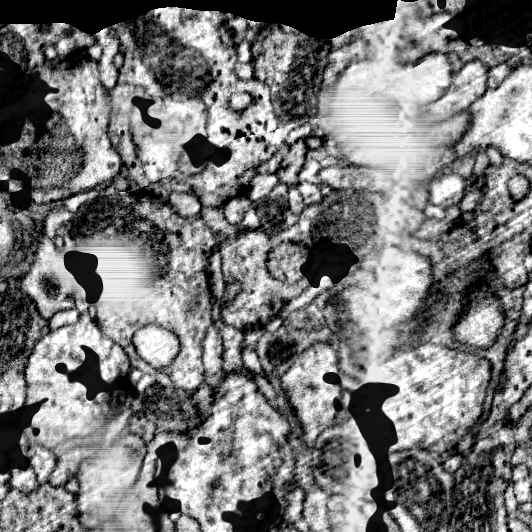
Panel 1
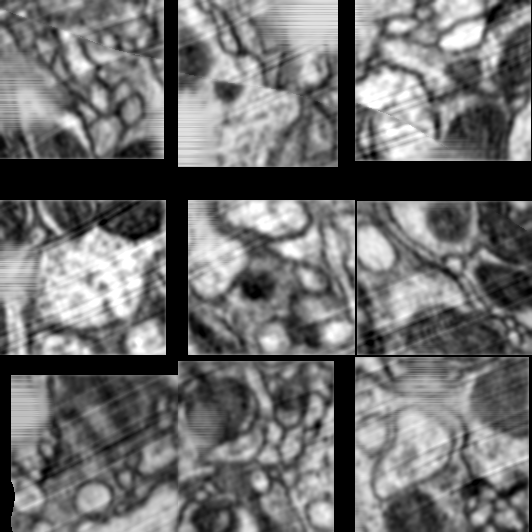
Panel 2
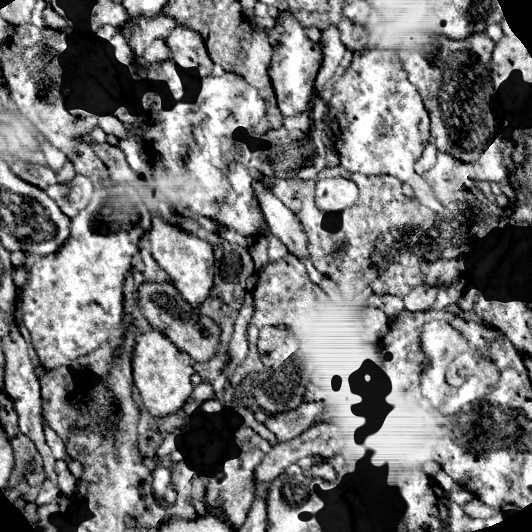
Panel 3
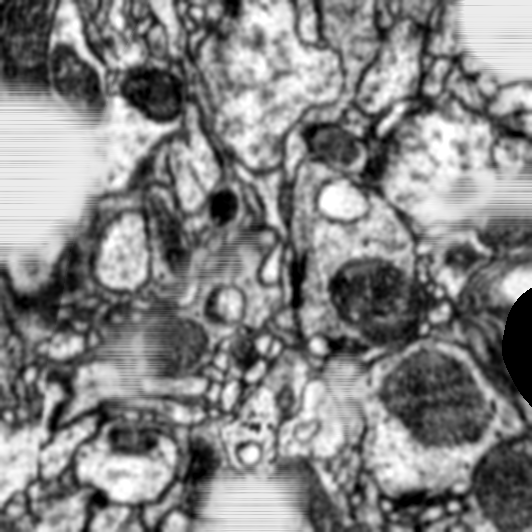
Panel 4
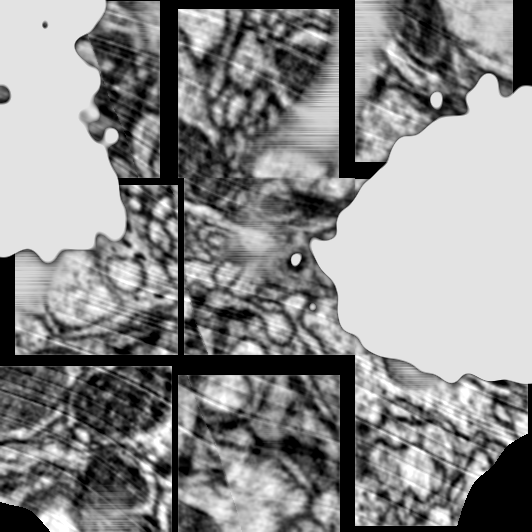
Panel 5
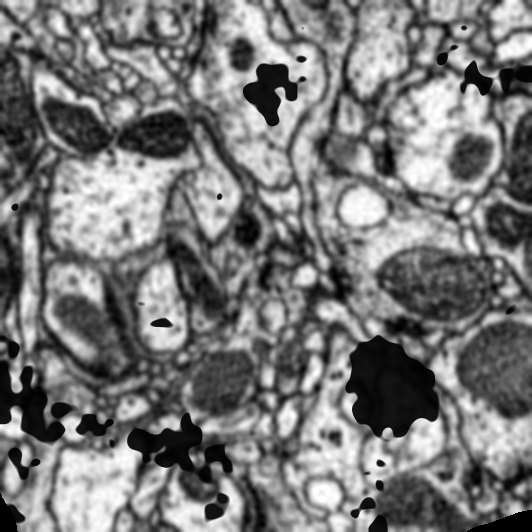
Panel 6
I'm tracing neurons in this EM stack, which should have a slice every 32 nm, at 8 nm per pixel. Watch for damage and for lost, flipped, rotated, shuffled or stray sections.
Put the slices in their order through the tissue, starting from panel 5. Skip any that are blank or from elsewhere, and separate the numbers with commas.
5, 2, 6, 4, 1, 3

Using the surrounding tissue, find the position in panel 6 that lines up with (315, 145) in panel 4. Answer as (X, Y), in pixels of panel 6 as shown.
(320, 154)

